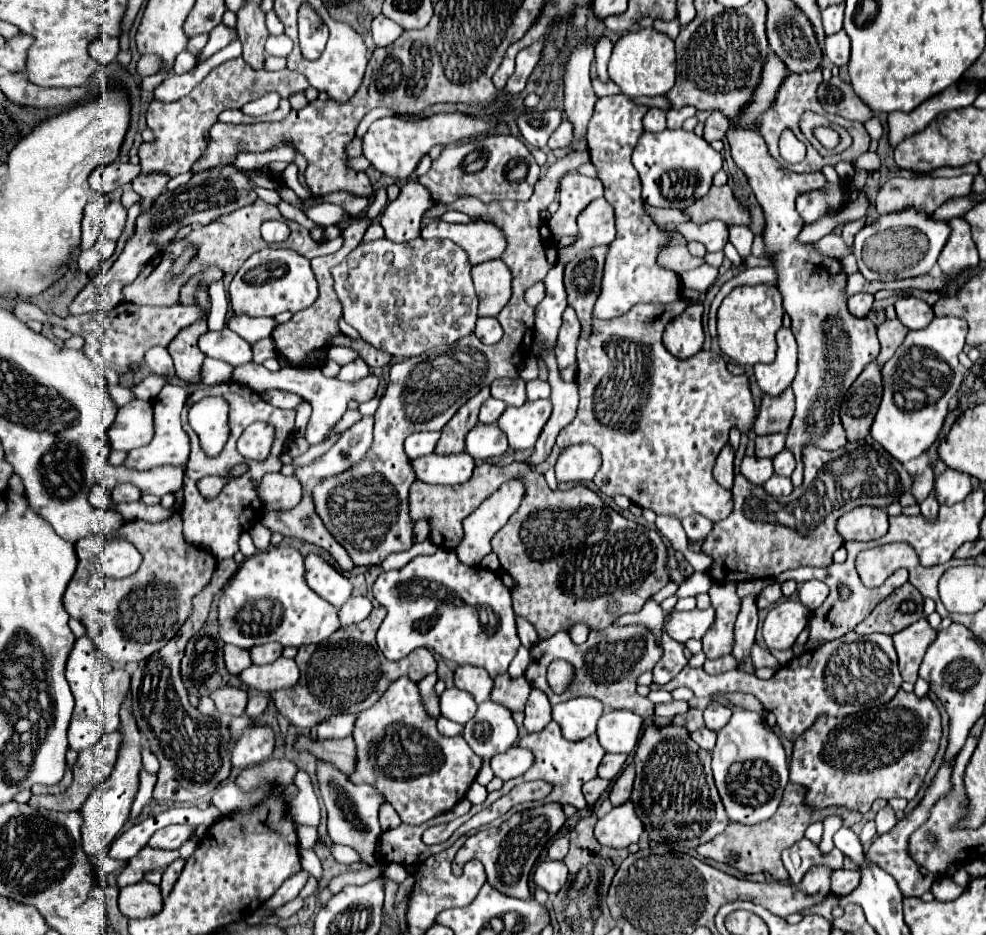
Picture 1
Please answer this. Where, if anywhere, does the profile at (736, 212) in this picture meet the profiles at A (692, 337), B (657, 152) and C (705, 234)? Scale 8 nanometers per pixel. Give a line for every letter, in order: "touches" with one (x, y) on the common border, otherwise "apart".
A: apart
B: touches (696, 199)
C: touches (708, 221)

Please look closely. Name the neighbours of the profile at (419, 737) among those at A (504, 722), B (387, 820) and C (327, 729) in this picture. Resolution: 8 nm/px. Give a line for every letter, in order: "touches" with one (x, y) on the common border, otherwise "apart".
A: touches (472, 748)
B: touches (394, 810)
C: touches (353, 724)

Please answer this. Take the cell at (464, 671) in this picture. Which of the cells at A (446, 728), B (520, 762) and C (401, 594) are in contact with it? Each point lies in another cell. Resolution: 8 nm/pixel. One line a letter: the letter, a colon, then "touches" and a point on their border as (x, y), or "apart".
A: apart
B: apart
C: touches (479, 666)

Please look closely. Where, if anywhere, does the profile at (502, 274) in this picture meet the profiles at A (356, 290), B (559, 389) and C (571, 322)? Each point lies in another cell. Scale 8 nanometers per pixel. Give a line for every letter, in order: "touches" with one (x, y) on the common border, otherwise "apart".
A: touches (474, 290)
B: apart
C: apart

